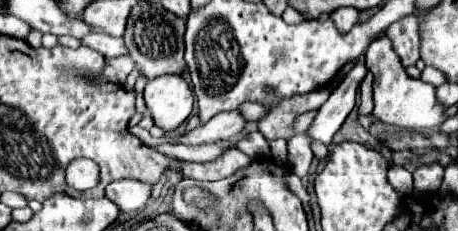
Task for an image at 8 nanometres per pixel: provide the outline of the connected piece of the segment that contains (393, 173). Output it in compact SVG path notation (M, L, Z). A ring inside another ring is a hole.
M392 165L388 171L388 181L402 193L402 195L410 195L413 193L413 177L410 171L406 171L400 165Z

